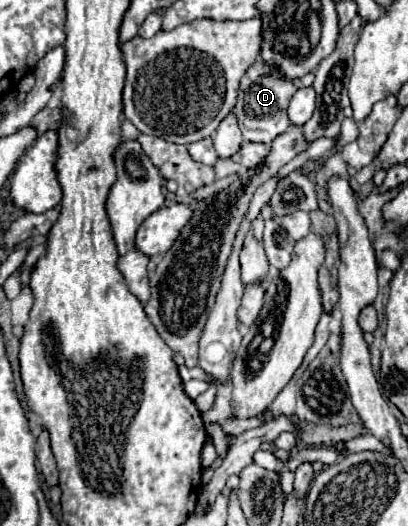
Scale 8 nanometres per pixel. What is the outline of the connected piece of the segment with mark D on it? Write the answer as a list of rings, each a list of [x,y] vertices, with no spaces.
[[[255,61],[253,67],[245,73],[245,77],[241,81],[237,105],[233,109],[239,119],[243,139],[255,141],[255,143],[271,143],[277,135],[285,133],[287,127],[291,125],[287,119],[287,105],[289,105],[295,91],[297,91],[295,83],[283,79],[273,65]]]

